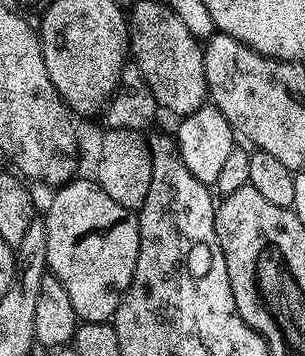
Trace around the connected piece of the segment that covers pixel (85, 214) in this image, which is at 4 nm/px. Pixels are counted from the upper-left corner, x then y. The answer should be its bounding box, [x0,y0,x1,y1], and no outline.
[44,179,140,322]

